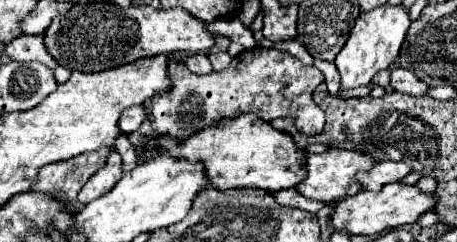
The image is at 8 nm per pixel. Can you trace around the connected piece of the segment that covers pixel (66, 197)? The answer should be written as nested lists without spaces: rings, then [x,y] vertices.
[[[102,147],[90,153],[82,153],[68,161],[58,161],[54,165],[44,165],[32,191],[46,193],[62,203],[74,203],[80,187],[104,167],[110,147]]]

